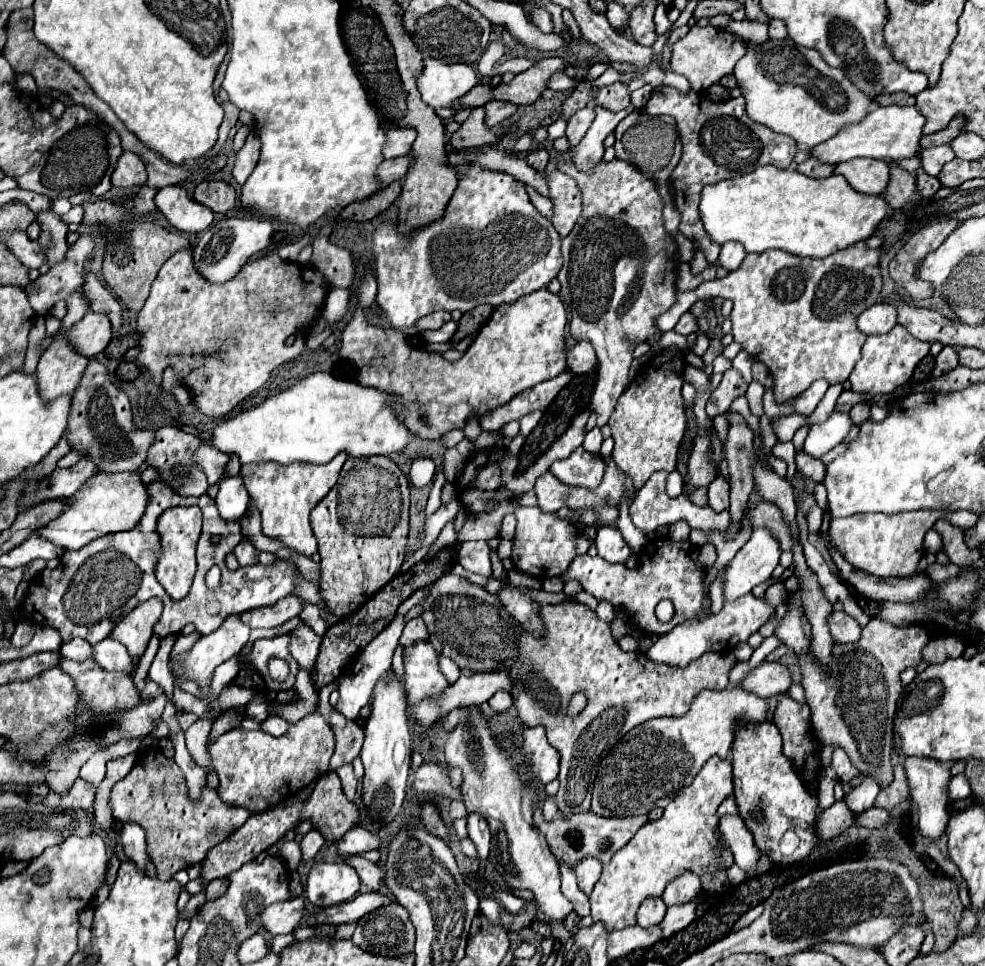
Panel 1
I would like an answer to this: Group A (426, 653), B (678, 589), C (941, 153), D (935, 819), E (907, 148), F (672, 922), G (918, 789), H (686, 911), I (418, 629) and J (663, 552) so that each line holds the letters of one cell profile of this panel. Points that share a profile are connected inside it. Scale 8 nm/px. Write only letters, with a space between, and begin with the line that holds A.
A
B J
C
D G
E
F H
I

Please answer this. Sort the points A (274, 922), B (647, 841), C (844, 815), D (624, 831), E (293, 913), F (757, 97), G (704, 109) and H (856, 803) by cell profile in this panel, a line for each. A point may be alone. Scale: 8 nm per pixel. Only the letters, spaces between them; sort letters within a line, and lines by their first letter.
A E
B
C
D
F
G
H

